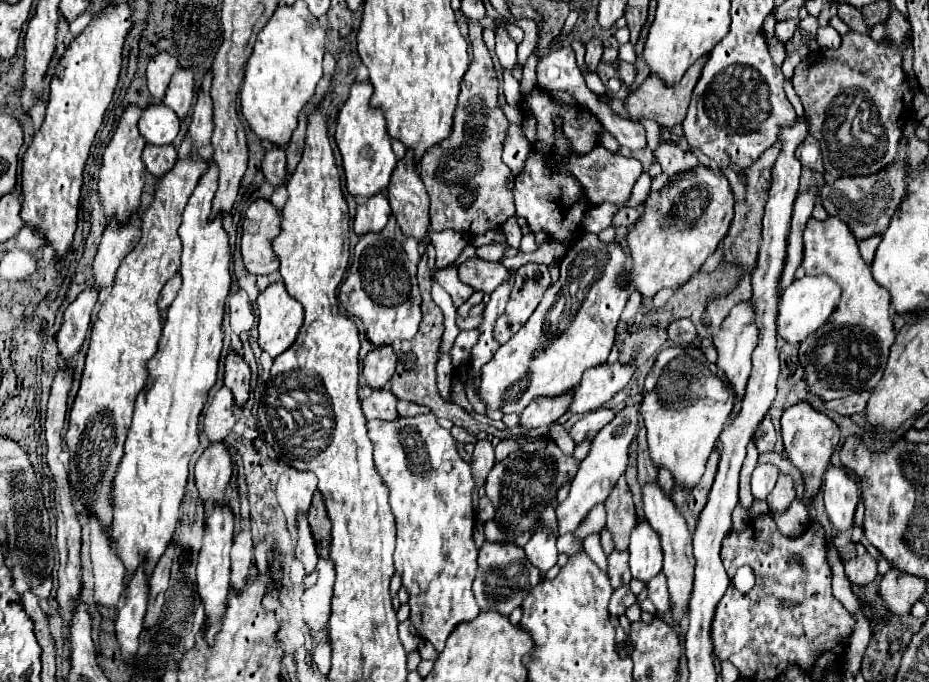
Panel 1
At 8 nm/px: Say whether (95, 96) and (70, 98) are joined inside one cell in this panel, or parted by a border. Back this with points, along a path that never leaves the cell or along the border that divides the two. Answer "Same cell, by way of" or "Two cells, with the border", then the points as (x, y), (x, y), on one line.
Same cell, by way of (83, 91)

